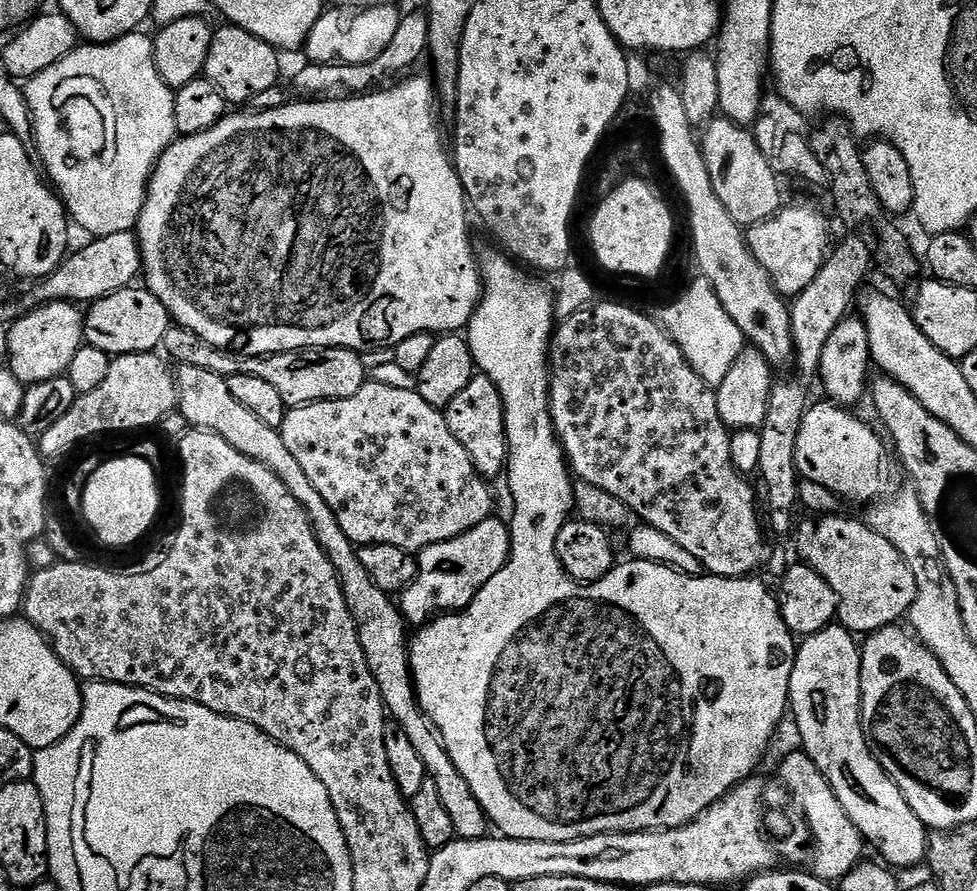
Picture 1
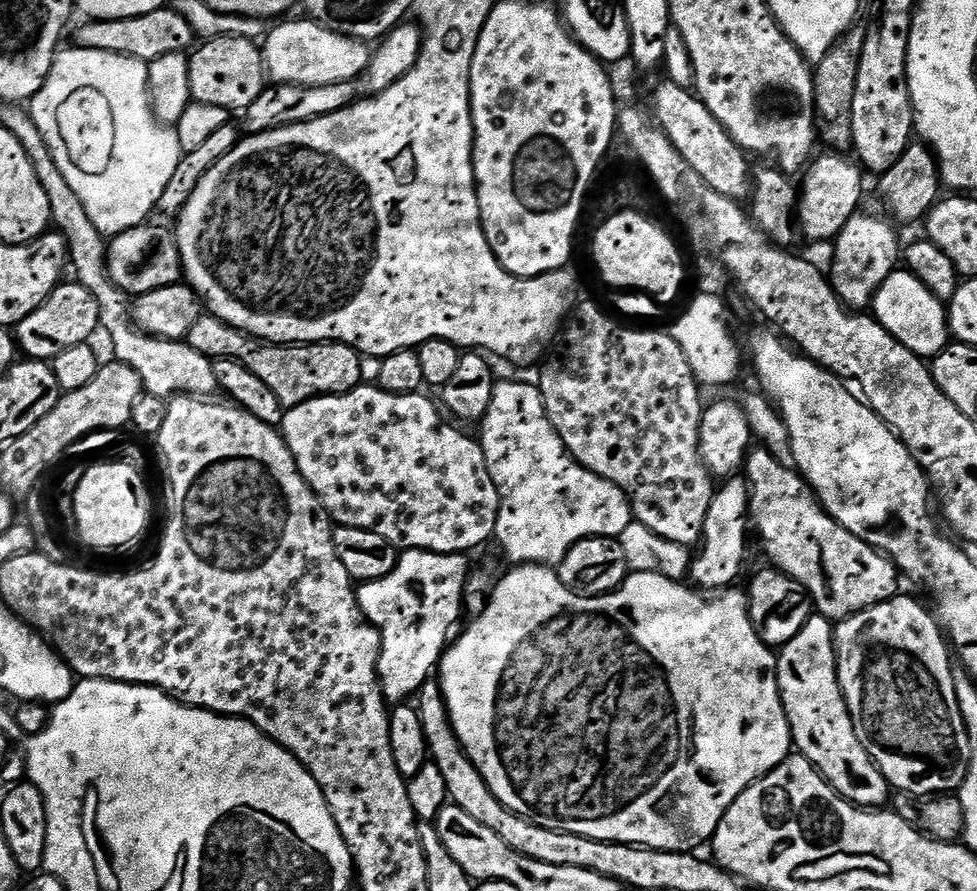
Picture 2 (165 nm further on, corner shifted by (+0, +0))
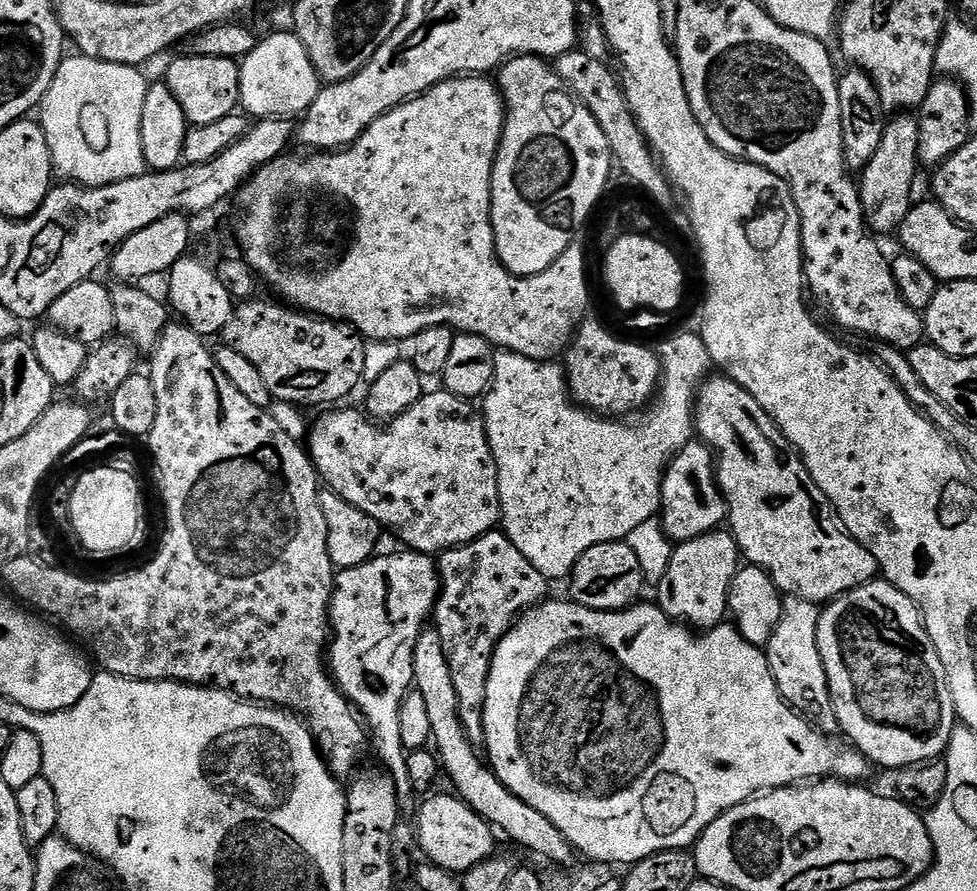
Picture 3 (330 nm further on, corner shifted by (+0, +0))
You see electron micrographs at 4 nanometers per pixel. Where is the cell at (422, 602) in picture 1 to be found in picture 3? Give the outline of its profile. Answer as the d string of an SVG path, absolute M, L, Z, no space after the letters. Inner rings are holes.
M411 550L399 551L393 556L377 555L362 566L335 573L330 609L330 647L326 652L326 660L336 687L362 717L370 733L371 743L372 740L376 743L376 756L381 764L379 767L394 782L394 794L401 817L412 818L418 811L418 793L410 782L408 753L402 746L402 734L398 734L398 710L405 694L413 687L414 646L420 633L425 631L427 624L424 623L427 620L429 623L433 615L436 598L440 595L440 573L437 561L431 555Z

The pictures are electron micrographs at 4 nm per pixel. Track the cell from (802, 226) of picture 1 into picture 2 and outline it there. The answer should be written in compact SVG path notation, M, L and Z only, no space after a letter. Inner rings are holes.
M817 155L807 169L809 172L804 180L804 192L802 188L798 196L798 228L799 231L800 228L804 231L804 236L808 240L832 242L846 226L846 222L850 222L850 218L856 215L861 207L860 199L864 196L865 173L861 165L853 162L847 155L826 155L828 156Z

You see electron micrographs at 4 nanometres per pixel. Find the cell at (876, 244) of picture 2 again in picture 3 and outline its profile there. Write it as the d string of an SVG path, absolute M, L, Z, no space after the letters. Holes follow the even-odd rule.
M893 115L885 123L882 142L878 142L878 151L874 153L874 158L870 158L870 162L858 180L864 223L873 233L895 233L908 211L912 209L914 203L912 187L916 184L916 168L918 169L919 159L916 116Z

